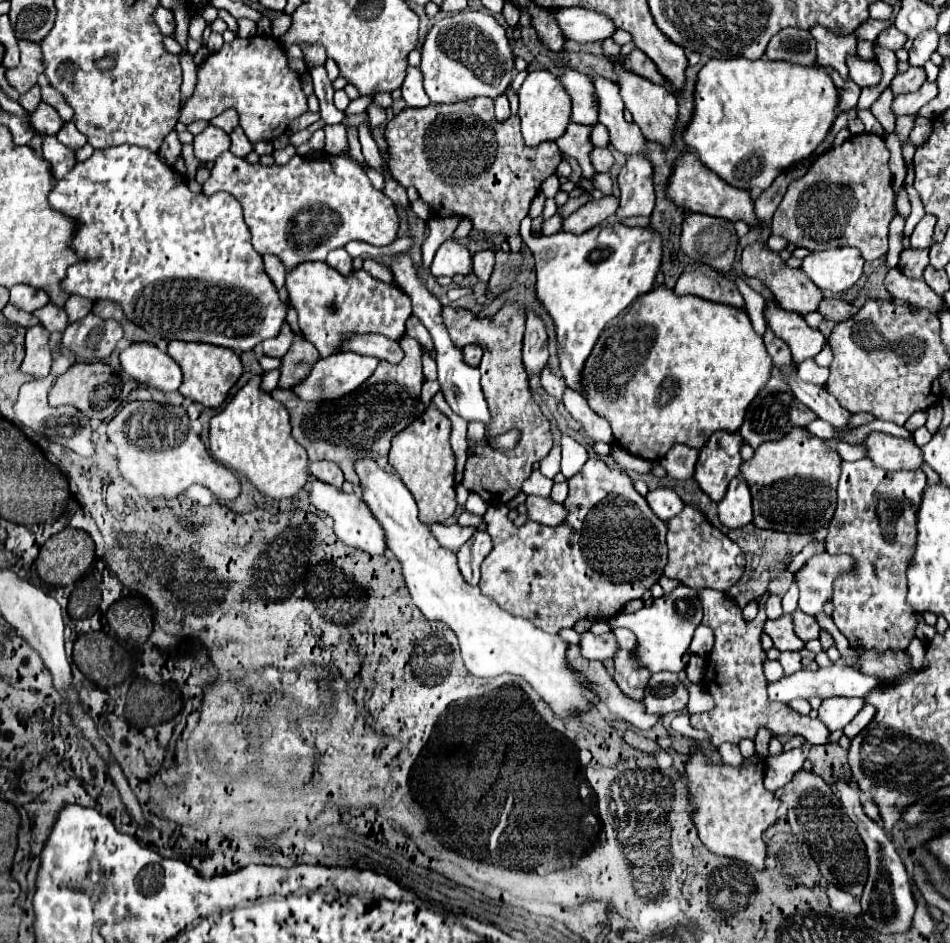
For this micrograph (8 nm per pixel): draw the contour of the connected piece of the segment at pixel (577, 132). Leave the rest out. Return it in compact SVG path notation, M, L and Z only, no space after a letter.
M571 122L565 134L555 140L563 154L577 158L583 170L581 174L583 178L591 178L595 174L595 170L591 168L591 160L589 160L589 150L593 150L593 144L589 142L589 132L591 132L591 126L581 126L581 124Z

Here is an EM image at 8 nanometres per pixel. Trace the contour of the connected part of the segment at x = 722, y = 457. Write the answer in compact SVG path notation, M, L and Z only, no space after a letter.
M719 430L701 448L693 478L699 482L701 490L709 494L713 502L719 502L725 496L731 478L739 474L739 466L743 462L739 454L741 446L741 434L729 434L725 430Z

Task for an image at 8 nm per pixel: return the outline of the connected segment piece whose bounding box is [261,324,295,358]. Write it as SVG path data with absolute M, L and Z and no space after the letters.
M285 324L285 328L281 330L281 334L279 334L279 336L275 336L275 338L271 338L271 340L261 342L263 354L265 354L265 356L283 358L283 356L287 354L287 350L289 350L289 346L291 346L293 338L295 338L295 336L293 336L293 332L291 332L289 324Z

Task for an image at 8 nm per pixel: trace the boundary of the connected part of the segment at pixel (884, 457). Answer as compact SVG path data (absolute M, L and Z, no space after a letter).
M871 432L863 442L869 448L869 458L885 470L919 470L923 466L921 448L913 438L895 438L883 432Z

